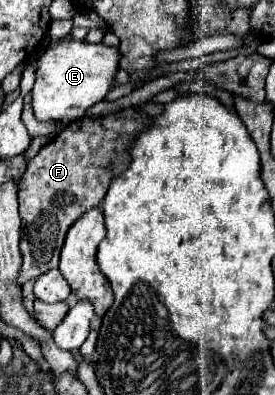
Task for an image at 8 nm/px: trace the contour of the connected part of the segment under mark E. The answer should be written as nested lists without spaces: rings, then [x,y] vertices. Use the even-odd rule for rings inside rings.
[[[63,38],[49,42],[39,56],[35,68],[35,84],[31,88],[31,106],[37,120],[77,120],[85,116],[87,108],[101,102],[111,88],[111,82],[119,70],[119,50],[105,44],[91,44],[87,40]]]

